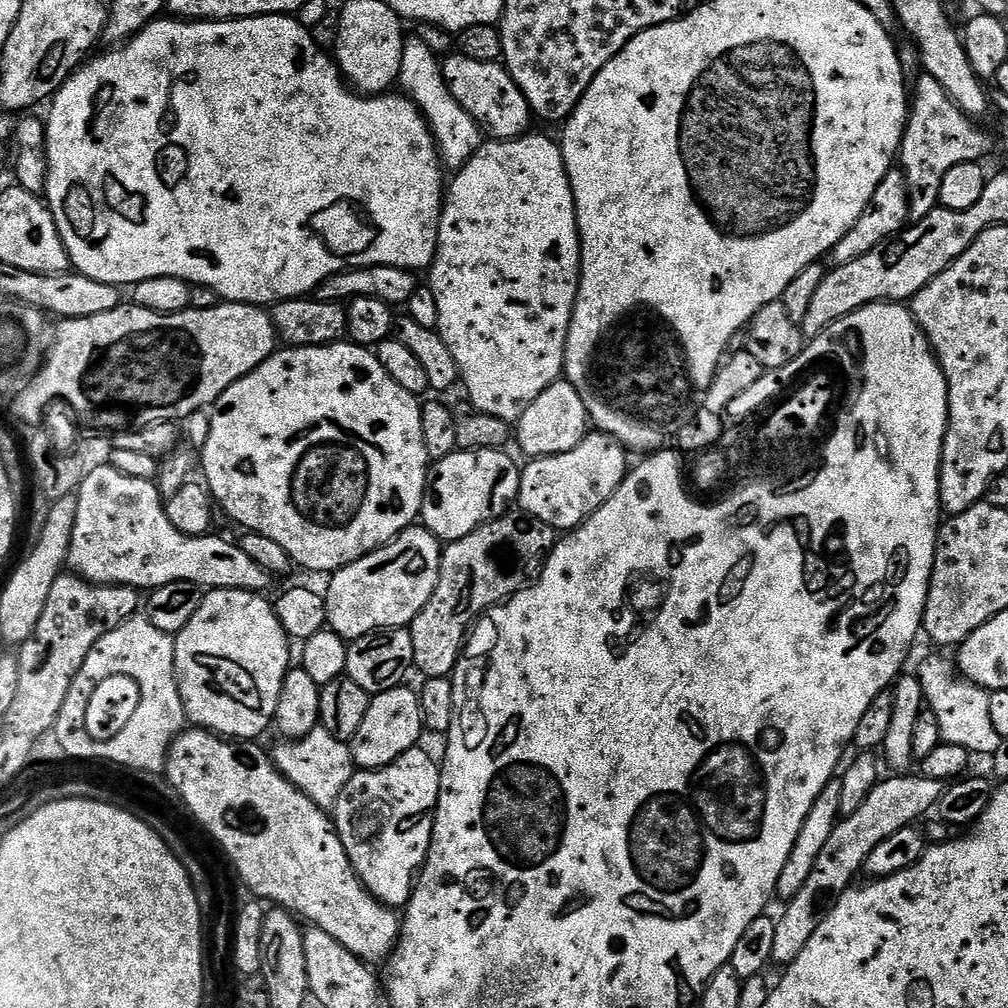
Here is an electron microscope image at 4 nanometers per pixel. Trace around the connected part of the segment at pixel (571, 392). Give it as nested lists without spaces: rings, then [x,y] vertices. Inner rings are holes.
[[[561,378],[546,386],[546,390],[542,390],[542,394],[538,394],[538,398],[534,398],[534,402],[526,406],[526,410],[514,424],[514,440],[515,443],[520,443],[525,457],[566,454],[566,450],[574,450],[574,446],[582,442],[582,438],[590,431],[584,397],[584,392],[574,390],[569,380]]]

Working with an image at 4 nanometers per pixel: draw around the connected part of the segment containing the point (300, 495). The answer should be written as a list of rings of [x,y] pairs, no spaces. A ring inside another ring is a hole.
[[[337,342],[335,344],[322,344],[319,348],[293,348],[285,347],[283,350],[273,352],[270,358],[266,358],[266,362],[262,362],[262,366],[258,366],[250,374],[246,374],[238,382],[234,382],[225,392],[220,395],[214,407],[211,409],[212,425],[208,428],[208,437],[204,440],[204,476],[206,487],[212,493],[213,501],[233,520],[236,524],[241,524],[244,530],[248,532],[257,532],[266,538],[271,538],[273,542],[278,542],[278,546],[282,546],[282,550],[286,550],[286,554],[290,554],[293,565],[309,568],[312,572],[325,572],[331,574],[340,568],[350,566],[350,562],[358,562],[366,554],[370,554],[374,550],[378,550],[383,544],[390,543],[400,532],[405,532],[407,528],[413,527],[417,523],[420,507],[424,501],[424,488],[428,484],[428,474],[430,471],[430,461],[426,454],[426,446],[422,438],[422,414],[420,413],[422,404],[414,394],[410,394],[410,390],[402,390],[402,386],[398,386],[398,382],[394,382],[394,378],[390,378],[390,374],[386,374],[386,369],[382,366],[382,362],[378,362],[375,351],[370,348],[363,348],[360,344],[351,342]]]

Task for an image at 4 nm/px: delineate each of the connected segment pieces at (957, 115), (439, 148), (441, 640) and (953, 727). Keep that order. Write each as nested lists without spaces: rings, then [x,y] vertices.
[[[927,74],[915,77],[916,92],[911,93],[910,107],[908,109],[908,122],[904,125],[904,137],[900,143],[898,153],[898,164],[904,173],[904,182],[908,187],[909,214],[913,221],[926,218],[932,209],[937,207],[942,178],[950,166],[958,166],[962,162],[980,162],[988,152],[988,136],[979,128],[977,121],[973,117],[963,112],[958,105],[930,78]]]
[[[414,34],[404,37],[398,88],[409,100],[413,100],[416,109],[424,115],[428,129],[432,132],[436,151],[440,154],[441,165],[448,170],[465,168],[470,158],[480,149],[482,143],[480,123],[469,112],[462,110],[462,106],[458,106],[458,98],[450,94],[450,86],[446,86],[444,81],[441,57],[432,52],[430,46],[422,42],[422,38]]]
[[[512,510],[507,514],[499,516],[497,520],[486,522],[482,526],[478,526],[478,530],[474,530],[470,534],[466,534],[466,538],[458,538],[451,541],[443,549],[440,557],[440,577],[438,578],[438,586],[434,590],[434,594],[430,594],[430,602],[426,602],[426,606],[417,614],[410,625],[410,631],[414,638],[414,668],[418,673],[421,672],[421,677],[427,678],[430,676],[446,676],[451,677],[452,673],[456,671],[456,663],[461,658],[466,643],[466,637],[469,635],[470,629],[475,625],[477,619],[484,615],[489,608],[496,607],[497,604],[505,601],[508,597],[514,595],[516,592],[521,592],[522,589],[527,588],[528,585],[534,584],[536,579],[540,576],[540,571],[544,568],[544,564],[548,561],[548,556],[552,553],[552,547],[556,544],[558,539],[557,529],[552,528],[546,522],[542,522],[533,516],[526,516],[519,511]]]
[[[932,656],[924,660],[918,669],[918,675],[924,687],[927,707],[938,718],[942,742],[960,745],[969,753],[992,756],[999,748],[1002,738],[990,719],[988,690],[980,688],[960,675],[955,663],[944,656]]]

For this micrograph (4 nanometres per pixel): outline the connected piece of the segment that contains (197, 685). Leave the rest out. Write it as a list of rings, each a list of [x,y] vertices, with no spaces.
[[[214,588],[204,592],[202,606],[198,606],[198,614],[190,618],[190,622],[182,631],[175,633],[176,641],[176,680],[180,684],[180,697],[184,703],[187,719],[193,725],[199,726],[209,732],[216,733],[221,738],[227,738],[233,742],[252,742],[267,730],[268,724],[273,723],[276,707],[278,706],[278,694],[282,690],[282,682],[286,678],[290,667],[288,661],[288,644],[290,638],[285,634],[284,627],[278,622],[276,609],[271,603],[264,601],[265,597],[259,592],[247,592],[245,588]]]

